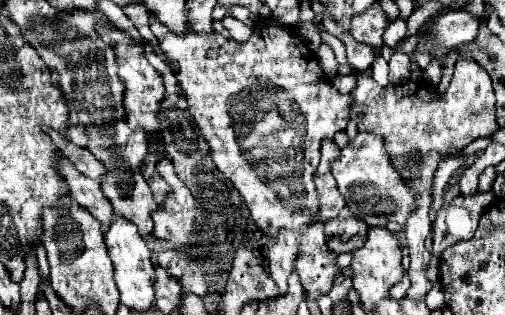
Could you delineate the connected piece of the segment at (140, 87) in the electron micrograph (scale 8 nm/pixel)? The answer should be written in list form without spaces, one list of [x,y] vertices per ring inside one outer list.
[[[107,18],[99,20],[99,34],[103,36],[103,40],[113,48],[117,48],[117,60],[119,60],[119,76],[125,82],[125,106],[127,106],[127,120],[131,126],[135,128],[143,128],[147,134],[149,130],[157,132],[159,128],[159,120],[157,120],[157,112],[159,112],[159,102],[165,96],[165,88],[163,88],[163,78],[159,72],[155,72],[155,68],[147,62],[147,58],[143,56],[143,46],[131,38],[129,34],[125,34],[123,30],[115,28],[115,26],[107,26],[105,24]]]

